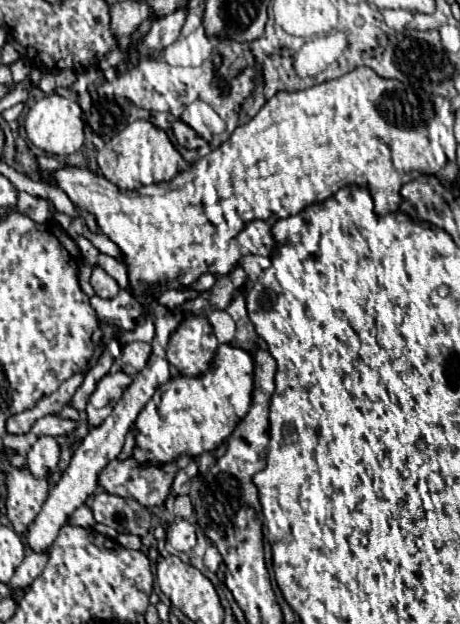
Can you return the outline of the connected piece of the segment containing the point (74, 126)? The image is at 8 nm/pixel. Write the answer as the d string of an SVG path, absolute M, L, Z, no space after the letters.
M56 93L46 95L44 99L36 101L24 119L24 129L28 139L42 151L58 157L66 157L70 153L76 153L84 143L84 121L82 121L82 109L76 101L70 101L66 97L60 97Z

